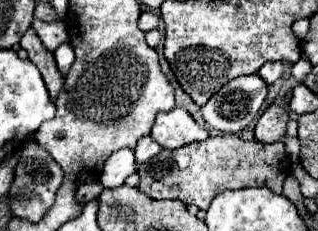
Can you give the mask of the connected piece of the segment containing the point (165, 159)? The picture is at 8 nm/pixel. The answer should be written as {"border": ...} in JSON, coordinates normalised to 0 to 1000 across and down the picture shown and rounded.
{"border":[[[657,589],[638,615],[588,623],[557,649],[506,649],[487,684],[431,719],[437,823],[481,866],[569,866],[582,883],[613,883],[626,909],[651,909],[682,831],[777,814],[777,805],[840,805],[884,840],[890,779],[915,745],[915,701],[903,684],[890,615],[827,623],[770,615],[752,589]]]}

